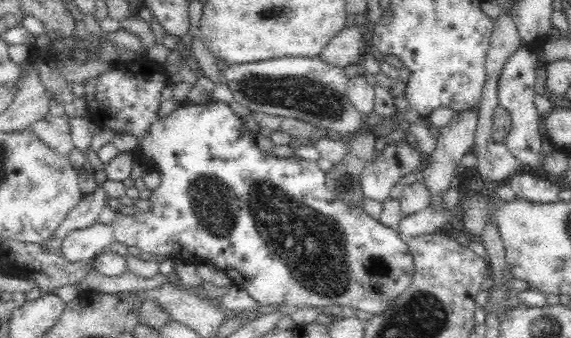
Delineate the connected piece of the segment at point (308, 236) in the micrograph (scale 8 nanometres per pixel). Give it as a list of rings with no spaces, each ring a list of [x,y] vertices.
[[[136,57],[133,61],[122,60],[117,62],[108,73],[99,74],[88,79],[85,84],[85,95],[80,102],[84,114],[92,118],[95,125],[101,129],[110,129],[117,134],[126,134],[135,136],[138,141],[137,149],[141,149],[142,156],[140,159],[149,165],[161,175],[161,186],[153,190],[150,195],[151,208],[150,212],[140,211],[133,216],[127,216],[117,212],[112,221],[108,224],[101,222],[91,224],[87,228],[75,228],[71,230],[67,237],[62,241],[60,252],[65,257],[65,261],[79,262],[93,260],[103,248],[112,244],[125,246],[135,246],[141,249],[141,253],[149,253],[154,256],[173,257],[177,260],[192,262],[207,262],[214,264],[220,271],[222,281],[227,284],[233,284],[239,289],[245,288],[248,294],[257,303],[263,306],[277,306],[286,304],[291,309],[298,307],[314,307],[316,310],[325,307],[333,307],[336,310],[342,306],[351,306],[355,310],[369,312],[372,316],[380,315],[385,310],[391,308],[393,301],[404,293],[412,285],[413,275],[416,266],[414,258],[410,254],[409,246],[400,237],[397,231],[388,226],[381,224],[377,219],[369,216],[362,207],[349,206],[349,204],[336,198],[331,190],[326,186],[325,173],[323,173],[316,161],[301,160],[299,158],[277,158],[266,152],[261,152],[256,144],[255,134],[252,133],[242,122],[242,119],[234,114],[228,104],[213,102],[201,104],[179,104],[178,108],[171,112],[165,118],[157,118],[158,107],[162,102],[160,95],[161,90],[165,88],[169,81],[163,65],[159,58],[141,58]]]

